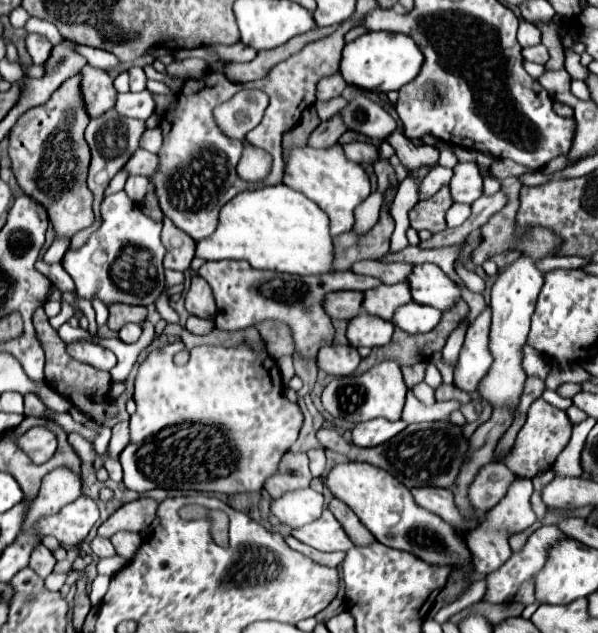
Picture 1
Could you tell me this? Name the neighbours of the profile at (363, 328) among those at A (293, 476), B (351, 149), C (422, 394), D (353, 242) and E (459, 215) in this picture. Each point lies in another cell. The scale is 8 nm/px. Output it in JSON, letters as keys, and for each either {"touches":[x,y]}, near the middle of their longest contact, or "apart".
{"A":"apart","B":"apart","C":"apart","D":"apart","E":"apart"}

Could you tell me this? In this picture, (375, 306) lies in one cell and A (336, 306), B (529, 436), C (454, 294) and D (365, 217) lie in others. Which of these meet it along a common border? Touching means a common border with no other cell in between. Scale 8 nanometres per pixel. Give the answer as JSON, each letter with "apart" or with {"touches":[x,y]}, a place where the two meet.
{"A":{"touches":[362,302]},"B":"apart","C":{"touches":[410,290]},"D":"apart"}

